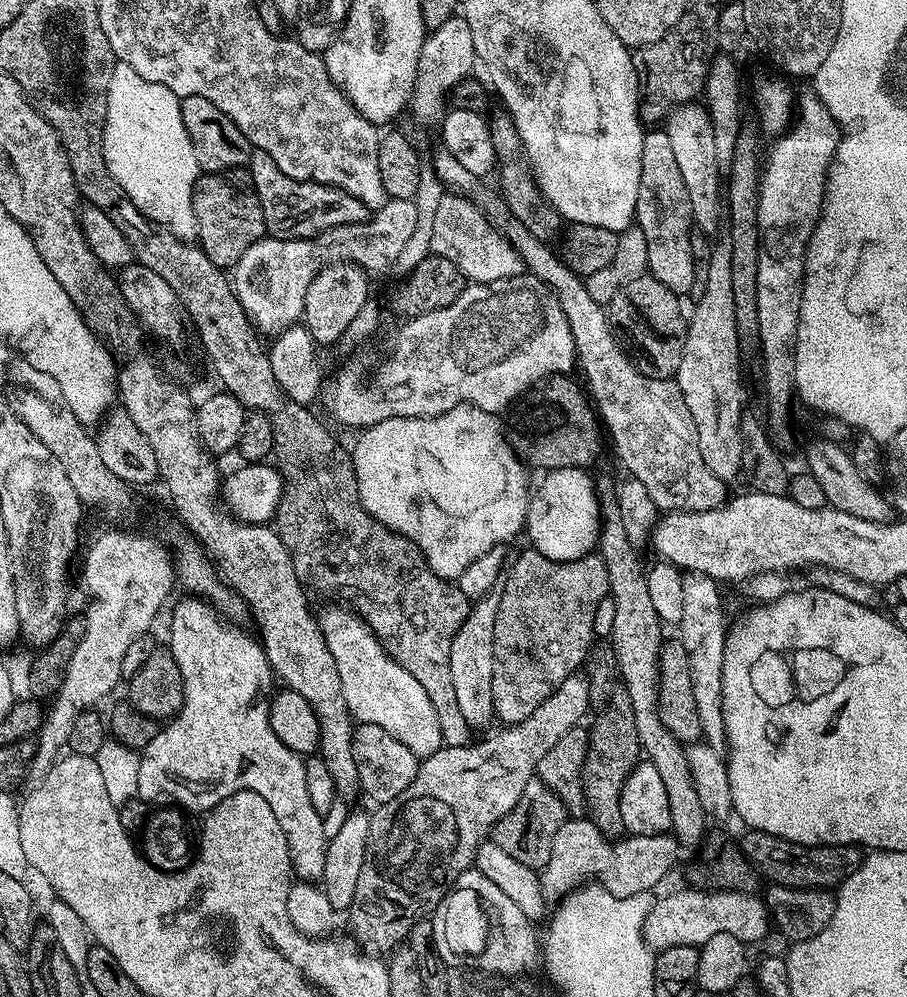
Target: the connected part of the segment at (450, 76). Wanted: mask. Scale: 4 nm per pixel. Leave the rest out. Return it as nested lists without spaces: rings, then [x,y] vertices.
[[[459,14],[450,17],[442,26],[431,29],[422,42],[422,54],[418,54],[418,74],[414,82],[410,112],[424,124],[439,125],[444,119],[450,93],[458,82],[473,75],[472,67],[477,67],[474,50],[474,34],[470,34],[470,22]]]

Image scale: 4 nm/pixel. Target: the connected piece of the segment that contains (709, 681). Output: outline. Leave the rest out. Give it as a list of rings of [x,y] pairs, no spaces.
[[[699,574],[685,575],[681,582],[682,616],[678,623],[678,639],[686,646],[686,658],[690,658],[690,678],[694,681],[694,699],[698,706],[698,718],[702,725],[703,743],[711,748],[723,749],[727,745],[726,718],[722,718],[722,658],[730,627],[724,618],[724,600],[720,597],[721,585],[709,576]]]

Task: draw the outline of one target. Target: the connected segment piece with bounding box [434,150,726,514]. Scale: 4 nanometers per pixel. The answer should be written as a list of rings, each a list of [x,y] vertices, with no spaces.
[[[443,150],[437,151],[436,164],[434,171],[436,177],[445,189],[458,190],[459,195],[469,199],[480,213],[492,224],[492,227],[500,232],[501,235],[510,241],[516,252],[523,261],[525,269],[529,275],[538,279],[551,289],[556,297],[559,298],[559,305],[570,323],[571,333],[574,335],[574,344],[577,357],[577,365],[586,374],[586,388],[593,405],[597,409],[597,415],[610,434],[614,450],[619,460],[624,463],[624,468],[631,479],[642,482],[646,486],[650,498],[654,498],[654,506],[661,513],[670,512],[701,512],[702,510],[714,510],[725,503],[724,496],[725,481],[718,479],[702,462],[702,453],[698,450],[698,434],[694,430],[694,422],[690,418],[690,410],[686,410],[686,402],[682,398],[682,390],[676,385],[675,379],[655,380],[646,374],[642,374],[636,369],[635,363],[626,355],[627,351],[621,346],[618,339],[614,336],[612,328],[609,326],[607,311],[603,305],[594,301],[590,297],[587,283],[577,275],[576,272],[569,270],[563,261],[549,249],[551,248],[545,241],[542,241],[527,230],[522,222],[518,222],[511,214],[509,207],[506,206],[504,197],[500,195],[495,187],[487,188],[485,181],[479,176],[470,174],[470,170],[465,170],[458,163],[458,158],[454,154]]]

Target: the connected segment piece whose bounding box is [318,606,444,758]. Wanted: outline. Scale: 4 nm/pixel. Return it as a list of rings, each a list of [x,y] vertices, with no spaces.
[[[324,606],[318,612],[320,629],[324,635],[326,646],[334,658],[334,666],[338,668],[338,678],[342,678],[342,695],[346,698],[346,706],[350,710],[353,721],[360,724],[382,726],[389,734],[394,734],[406,750],[410,750],[417,758],[433,756],[444,744],[442,730],[438,726],[438,714],[434,714],[434,706],[430,706],[430,694],[422,690],[418,678],[410,674],[393,656],[380,645],[380,640],[361,616],[343,606]]]

